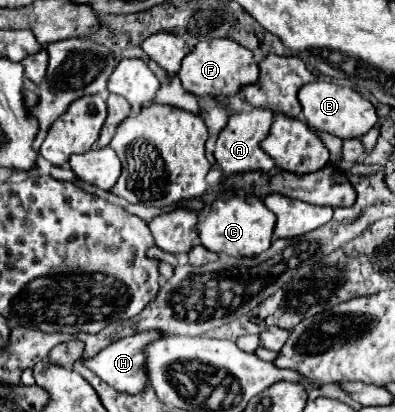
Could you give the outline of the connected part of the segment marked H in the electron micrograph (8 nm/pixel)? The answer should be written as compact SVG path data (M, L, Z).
M146 330L146 332L136 332L132 336L126 336L122 340L112 342L110 346L106 346L104 350L98 352L98 356L94 356L92 360L88 360L88 368L98 374L106 384L110 384L112 388L116 388L122 394L140 394L146 386L148 386L148 372L146 372L146 356L144 356L144 348L154 342L160 340L164 334L162 332L154 332L154 330Z

